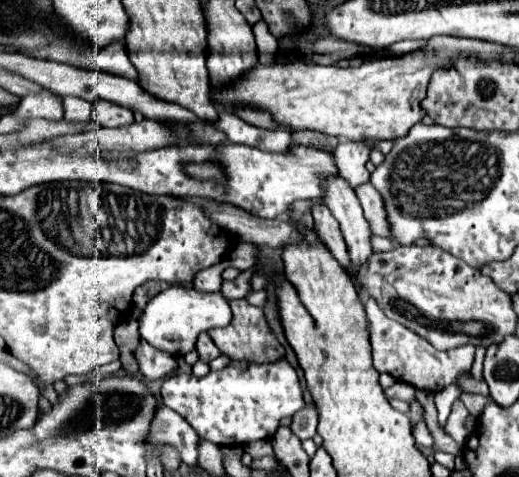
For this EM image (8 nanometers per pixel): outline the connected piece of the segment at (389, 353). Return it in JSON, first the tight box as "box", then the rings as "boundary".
{"box":[365,299,489,397],"boundary":[[[373,299],[365,303],[365,309],[367,309],[369,327],[371,327],[373,367],[379,373],[389,373],[397,381],[409,383],[409,385],[413,385],[417,389],[425,389],[425,391],[431,391],[431,393],[439,393],[445,387],[449,387],[453,383],[459,383],[461,393],[477,393],[477,395],[489,397],[487,383],[483,379],[475,379],[471,375],[475,347],[463,345],[463,347],[457,347],[457,349],[439,351],[427,339],[423,339],[417,333],[409,331],[407,327],[391,321],[391,319],[387,319]]]}

